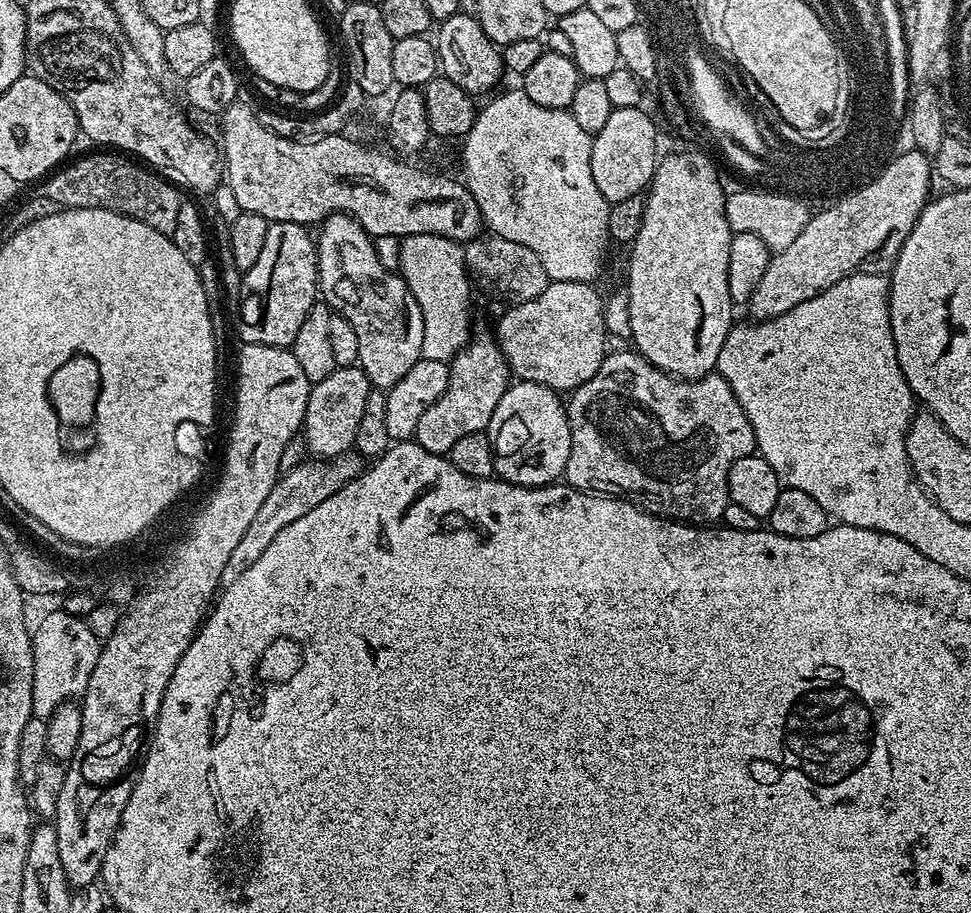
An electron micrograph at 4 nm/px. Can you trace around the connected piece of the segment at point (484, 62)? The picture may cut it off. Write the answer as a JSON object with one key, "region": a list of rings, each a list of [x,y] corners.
{"region":[[[458,11],[450,18],[439,21],[435,32],[438,68],[443,76],[450,78],[450,82],[462,86],[468,92],[479,94],[490,91],[503,76],[506,76],[501,49],[484,33],[480,21],[473,13]]]}

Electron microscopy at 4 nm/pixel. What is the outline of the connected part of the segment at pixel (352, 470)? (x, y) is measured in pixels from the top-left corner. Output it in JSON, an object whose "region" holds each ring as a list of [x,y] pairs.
{"region":[[[352,450],[331,458],[308,458],[297,468],[287,469],[277,479],[270,494],[266,494],[266,502],[262,502],[258,514],[254,514],[254,522],[250,522],[250,526],[246,526],[246,534],[242,534],[238,546],[234,546],[234,550],[230,550],[230,558],[226,558],[226,566],[222,570],[221,585],[233,584],[242,574],[246,574],[246,570],[250,570],[250,566],[254,566],[254,562],[258,562],[258,558],[262,558],[262,550],[266,550],[266,546],[270,546],[270,542],[274,542],[274,538],[283,528],[290,526],[290,522],[302,518],[302,514],[310,514],[310,510],[314,510],[314,506],[326,502],[326,498],[330,498],[330,494],[342,490],[342,486],[346,486],[350,481],[356,479],[361,472],[361,457]]]}

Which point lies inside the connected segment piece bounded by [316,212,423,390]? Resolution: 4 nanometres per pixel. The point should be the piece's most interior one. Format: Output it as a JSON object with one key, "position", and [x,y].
{"position":[353,281]}

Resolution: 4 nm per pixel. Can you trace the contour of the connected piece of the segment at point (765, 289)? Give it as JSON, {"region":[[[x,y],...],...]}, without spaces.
{"region":[[[904,152],[877,180],[869,182],[865,188],[858,192],[851,191],[845,200],[837,202],[833,208],[828,208],[825,212],[820,212],[809,219],[807,226],[786,246],[781,252],[775,253],[769,259],[766,266],[766,274],[762,274],[762,282],[758,282],[758,290],[748,299],[746,311],[752,315],[751,319],[756,322],[765,320],[775,320],[778,316],[784,316],[794,306],[814,298],[822,290],[834,286],[845,276],[851,276],[857,271],[856,268],[867,256],[872,256],[891,236],[899,237],[912,231],[916,225],[916,219],[920,216],[920,211],[930,199],[928,187],[934,181],[934,168],[920,152]]]}

